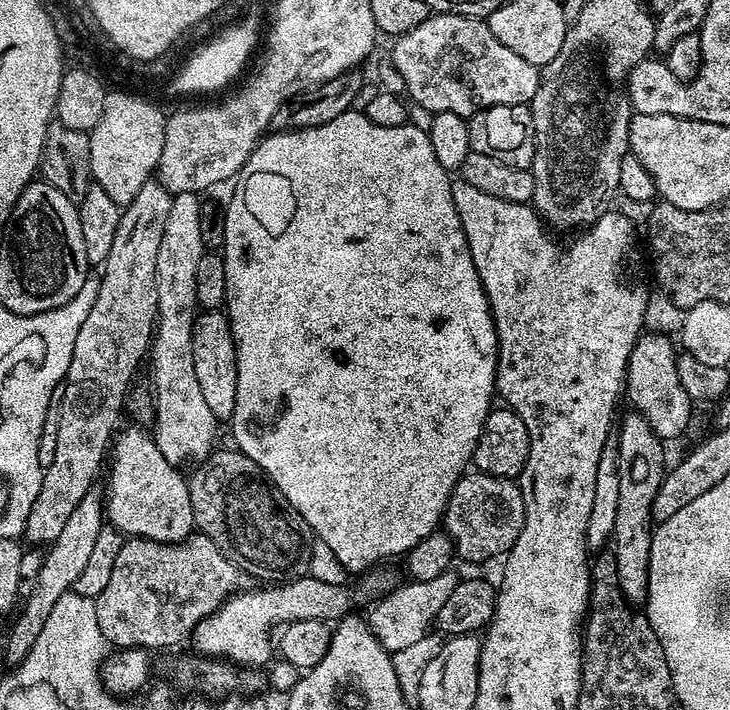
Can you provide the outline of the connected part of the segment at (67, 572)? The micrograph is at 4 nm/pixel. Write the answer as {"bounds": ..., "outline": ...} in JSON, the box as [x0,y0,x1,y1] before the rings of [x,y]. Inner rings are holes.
{"bounds":[4,490,106,665],"outline":[[[90,490],[82,502],[70,514],[70,519],[66,521],[66,526],[62,534],[58,534],[56,543],[47,549],[43,555],[44,562],[40,567],[38,578],[31,585],[32,593],[28,596],[28,601],[24,604],[24,609],[20,612],[20,617],[12,624],[12,629],[8,632],[8,649],[4,656],[9,660],[9,665],[20,664],[30,654],[34,646],[35,639],[42,632],[42,626],[46,624],[46,618],[50,616],[50,610],[54,610],[54,602],[75,589],[78,582],[78,574],[82,574],[82,569],[86,567],[86,562],[90,559],[90,554],[94,550],[94,542],[98,542],[98,534],[106,528],[106,504],[96,490]]]}

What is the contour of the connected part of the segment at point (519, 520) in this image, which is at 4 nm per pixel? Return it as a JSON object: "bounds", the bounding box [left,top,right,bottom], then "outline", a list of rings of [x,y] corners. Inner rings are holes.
{"bounds":[444,472,528,562],"outline":[[[470,472],[460,477],[452,491],[448,506],[445,509],[444,530],[453,539],[453,547],[457,557],[478,562],[492,556],[505,555],[517,541],[525,526],[525,510],[528,502],[526,494],[516,484],[513,477],[492,476],[484,473]]]}

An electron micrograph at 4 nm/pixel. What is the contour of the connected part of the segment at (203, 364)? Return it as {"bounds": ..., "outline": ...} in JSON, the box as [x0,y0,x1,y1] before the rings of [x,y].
{"bounds":[190,310,238,421],"outline":[[[204,310],[197,315],[196,322],[192,325],[190,355],[194,362],[194,374],[198,374],[202,398],[206,398],[206,406],[210,406],[210,414],[216,416],[217,421],[231,421],[238,398],[238,362],[232,326],[223,311]]]}

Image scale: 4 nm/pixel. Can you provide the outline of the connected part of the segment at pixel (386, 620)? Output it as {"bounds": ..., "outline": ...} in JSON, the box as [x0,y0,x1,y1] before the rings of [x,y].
{"bounds":[366,570,458,654],"outline":[[[452,570],[446,571],[438,578],[430,578],[430,582],[412,580],[408,584],[401,583],[375,605],[377,608],[372,613],[367,613],[366,619],[372,635],[386,653],[394,654],[398,650],[406,650],[406,646],[418,642],[418,638],[429,635],[438,610],[442,610],[446,598],[454,594],[458,583],[458,576],[454,573]]]}

